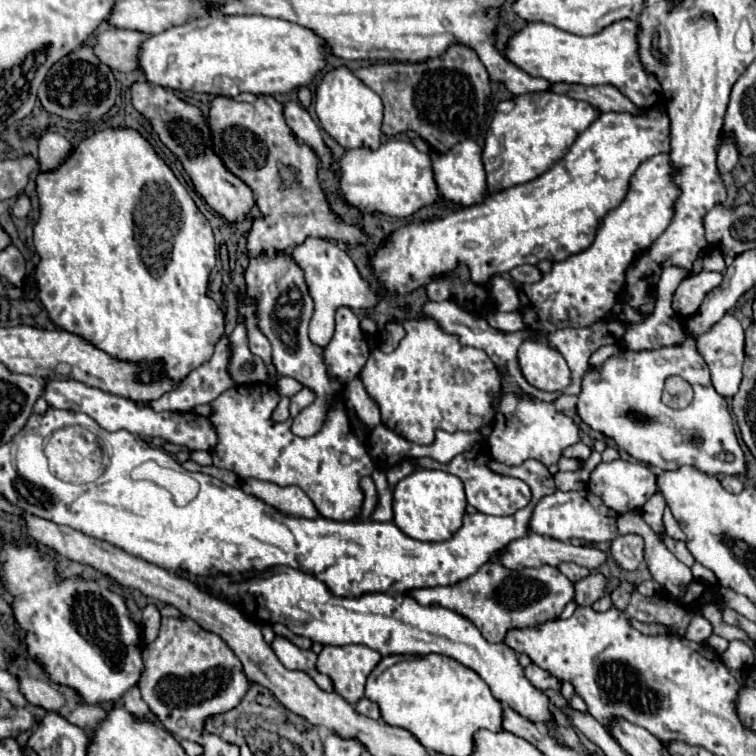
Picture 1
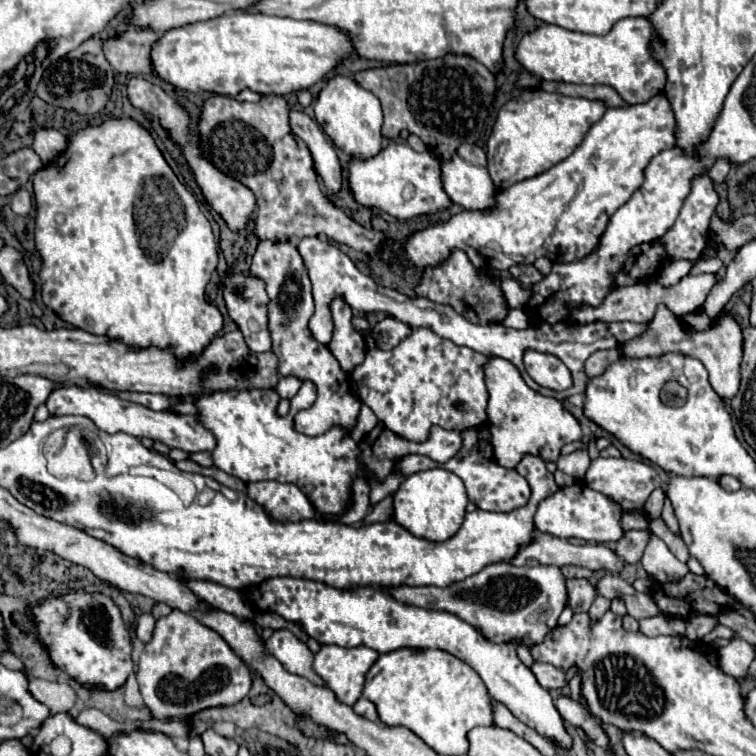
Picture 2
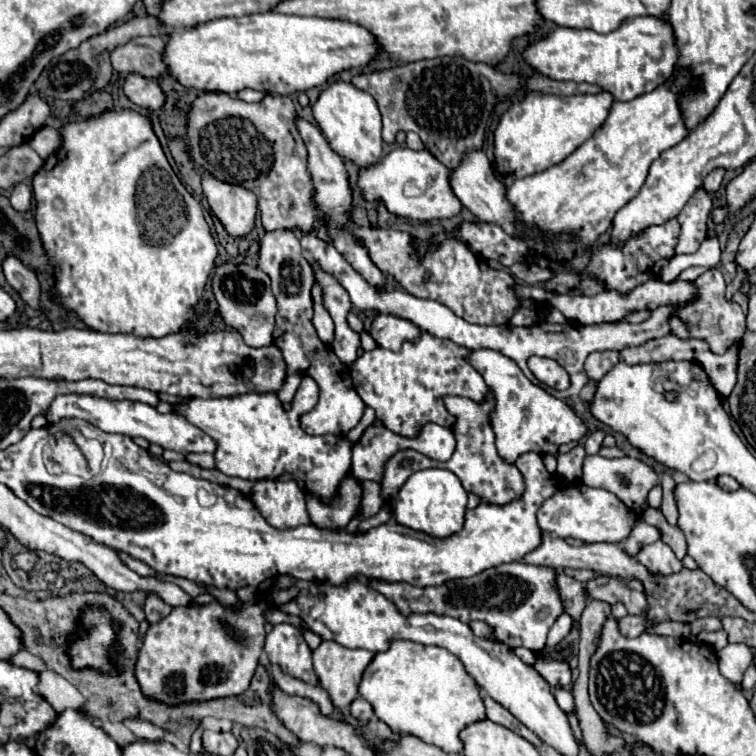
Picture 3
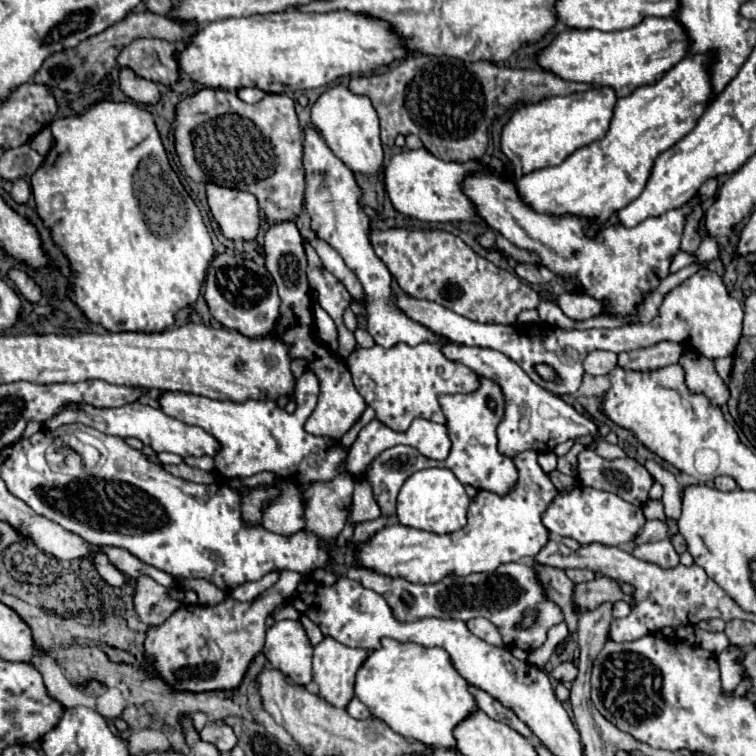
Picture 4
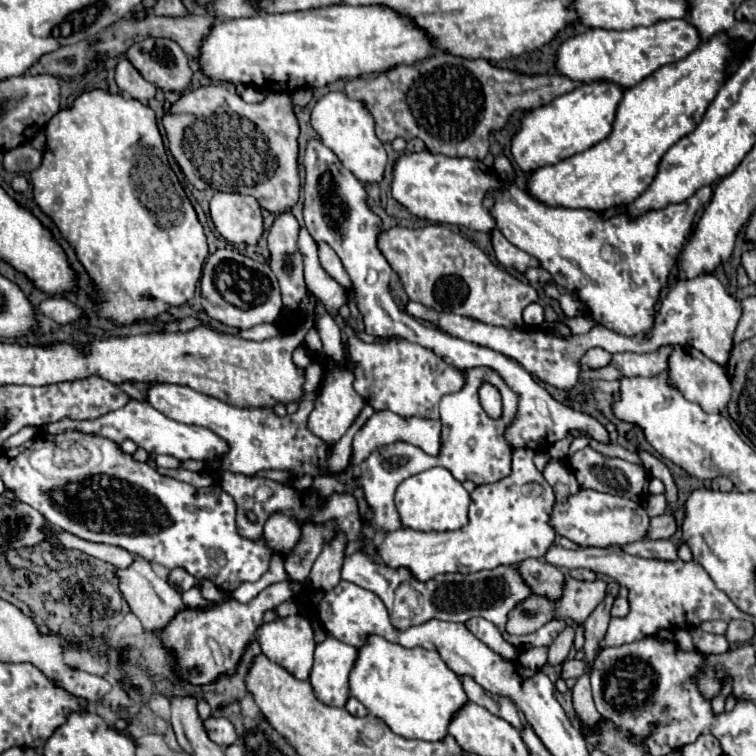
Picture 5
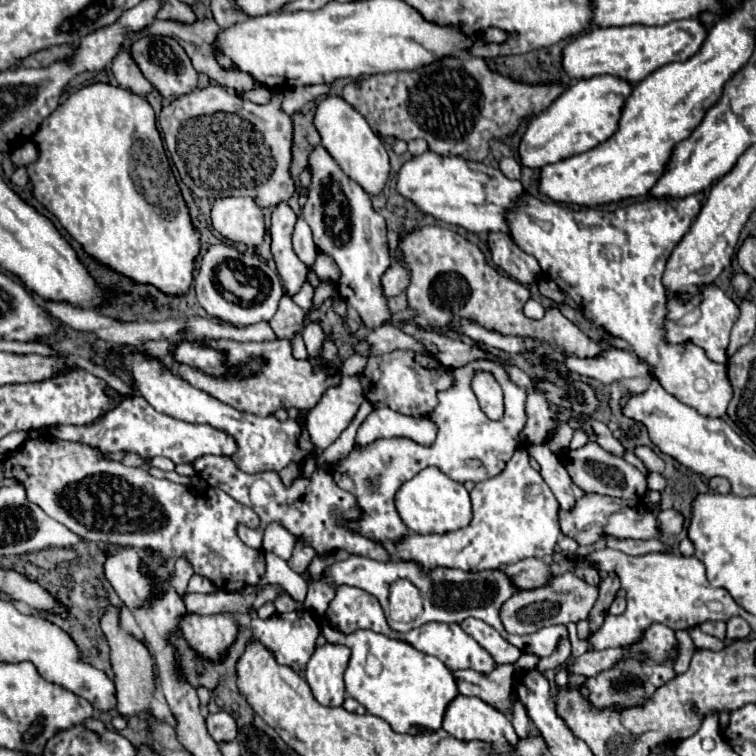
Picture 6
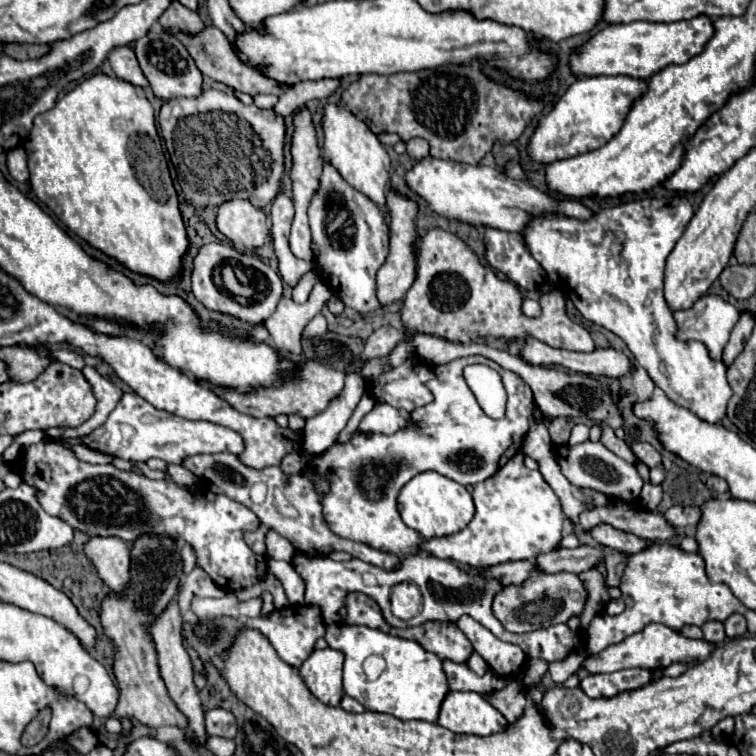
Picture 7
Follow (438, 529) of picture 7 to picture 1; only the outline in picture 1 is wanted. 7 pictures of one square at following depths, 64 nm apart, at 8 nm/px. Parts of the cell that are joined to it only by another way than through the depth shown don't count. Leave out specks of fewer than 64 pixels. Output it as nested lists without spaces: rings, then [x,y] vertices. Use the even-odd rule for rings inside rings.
[[[414,470],[394,488],[394,524],[416,540],[442,542],[460,526],[466,510],[464,484],[458,476],[442,470]]]

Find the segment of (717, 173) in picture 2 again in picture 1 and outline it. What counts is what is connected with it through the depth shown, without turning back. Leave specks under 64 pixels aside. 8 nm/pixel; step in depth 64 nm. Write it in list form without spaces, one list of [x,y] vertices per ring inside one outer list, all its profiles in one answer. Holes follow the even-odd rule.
[[[726,138],[726,140],[720,144],[720,148],[718,148],[718,158],[716,158],[716,168],[718,168],[718,172],[720,172],[720,174],[730,172],[730,170],[736,166],[738,158],[740,158],[740,156],[738,156],[736,146]]]

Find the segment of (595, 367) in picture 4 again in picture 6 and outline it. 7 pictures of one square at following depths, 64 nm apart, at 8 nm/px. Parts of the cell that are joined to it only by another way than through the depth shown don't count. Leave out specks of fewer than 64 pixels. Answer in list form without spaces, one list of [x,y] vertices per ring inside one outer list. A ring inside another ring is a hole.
[[[424,226],[422,230],[404,234],[390,256],[406,260],[410,270],[410,286],[406,290],[408,306],[414,310],[412,322],[420,328],[448,332],[454,330],[450,326],[452,320],[462,318],[500,334],[536,338],[552,348],[560,348],[576,356],[598,356],[602,350],[574,322],[562,316],[556,306],[546,310],[540,320],[526,318],[522,306],[528,300],[528,288],[504,274],[500,276],[500,272],[484,260],[480,248],[458,232],[440,226]]]

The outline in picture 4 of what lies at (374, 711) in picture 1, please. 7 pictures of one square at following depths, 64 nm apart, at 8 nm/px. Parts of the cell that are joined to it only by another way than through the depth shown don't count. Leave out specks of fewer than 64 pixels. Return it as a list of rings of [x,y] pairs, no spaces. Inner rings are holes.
[[[355,696],[350,700],[350,704],[346,706],[346,710],[352,718],[368,718],[370,716],[370,710]]]

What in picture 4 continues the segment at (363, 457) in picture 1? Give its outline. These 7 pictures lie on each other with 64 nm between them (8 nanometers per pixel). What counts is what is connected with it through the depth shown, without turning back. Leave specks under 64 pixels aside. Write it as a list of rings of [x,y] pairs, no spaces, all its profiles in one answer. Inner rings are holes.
[[[304,370],[298,378],[294,392],[298,404],[294,414],[280,410],[272,400],[248,400],[248,402],[230,402],[230,400],[212,400],[206,396],[186,394],[186,392],[164,392],[160,394],[160,410],[176,420],[194,424],[212,432],[220,440],[222,450],[214,458],[216,472],[224,478],[248,478],[258,472],[276,472],[282,480],[288,482],[310,482],[310,480],[330,480],[340,470],[344,470],[346,450],[332,438],[312,436],[304,430],[306,416],[312,414],[318,400],[318,378],[312,370]]]

